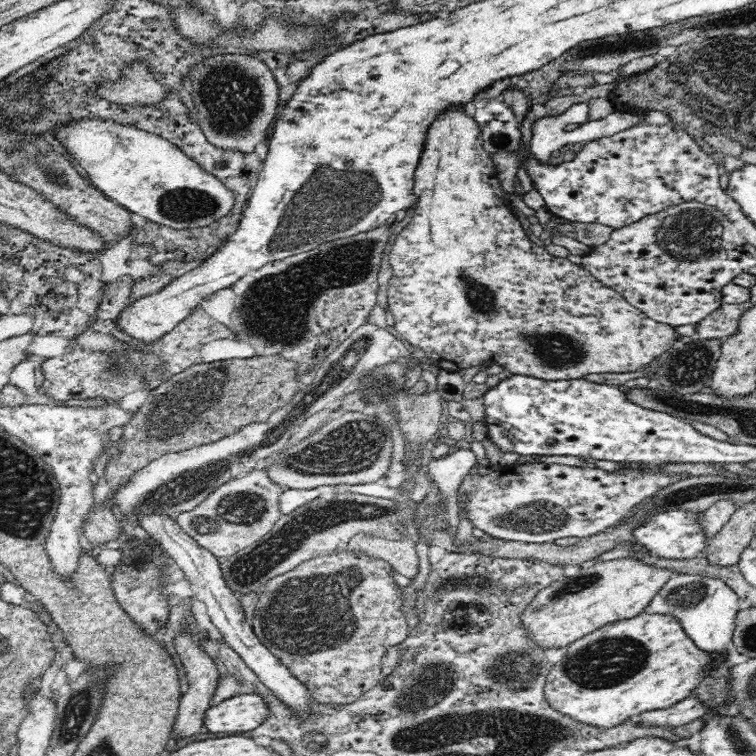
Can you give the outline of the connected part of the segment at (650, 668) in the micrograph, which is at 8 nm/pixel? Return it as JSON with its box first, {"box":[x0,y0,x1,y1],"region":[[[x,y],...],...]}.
{"box":[544,612,727,729],"region":[[[642,612],[634,616],[634,618],[618,620],[618,622],[606,624],[606,626],[602,626],[602,628],[598,628],[598,630],[594,630],[594,632],[590,632],[590,634],[571,642],[568,645],[566,656],[564,656],[561,661],[558,661],[555,666],[552,667],[552,670],[550,670],[550,674],[547,675],[546,686],[544,686],[544,696],[546,697],[548,704],[554,710],[573,718],[578,721],[578,723],[608,729],[623,724],[631,718],[636,719],[642,712],[668,708],[669,706],[672,706],[672,704],[684,700],[692,694],[692,690],[702,682],[701,680],[704,677],[708,677],[708,670],[712,670],[714,666],[726,662],[727,658],[726,655],[718,655],[717,652],[716,655],[714,655],[713,652],[700,650],[694,644],[694,641],[687,637],[682,625],[673,616],[670,616],[669,614],[650,614],[648,612]]]}

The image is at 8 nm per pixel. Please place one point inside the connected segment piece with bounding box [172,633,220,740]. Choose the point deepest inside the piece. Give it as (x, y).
(202, 676)

